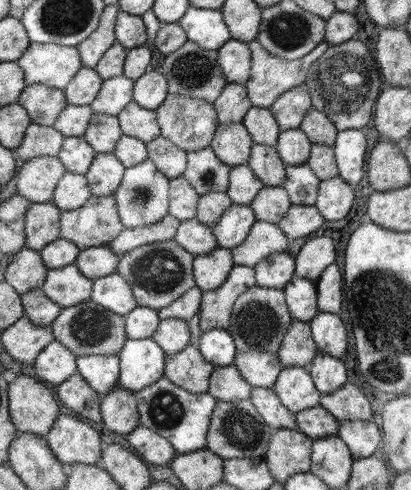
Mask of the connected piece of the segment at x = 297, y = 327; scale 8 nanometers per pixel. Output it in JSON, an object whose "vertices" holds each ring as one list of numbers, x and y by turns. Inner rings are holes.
{"vertices":[[292,319,275,352,281,368,306,367,318,353,310,335,309,322]]}

